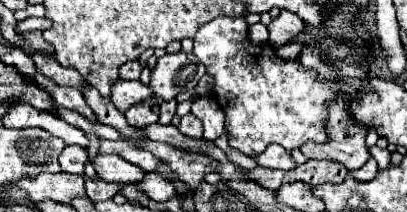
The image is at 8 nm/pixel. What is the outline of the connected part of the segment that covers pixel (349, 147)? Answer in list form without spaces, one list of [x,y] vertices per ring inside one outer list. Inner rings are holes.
[[[342,98],[330,102],[328,112],[330,112],[326,126],[328,142],[326,144],[308,142],[302,146],[302,154],[308,158],[340,162],[348,170],[362,168],[368,160],[368,148],[364,144],[368,130],[364,126],[356,126]]]

